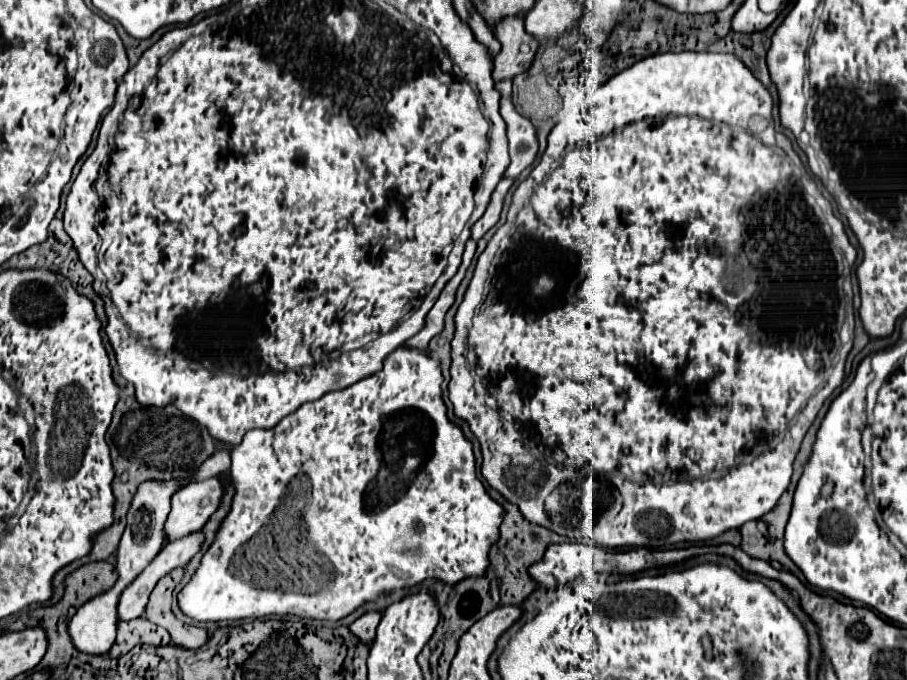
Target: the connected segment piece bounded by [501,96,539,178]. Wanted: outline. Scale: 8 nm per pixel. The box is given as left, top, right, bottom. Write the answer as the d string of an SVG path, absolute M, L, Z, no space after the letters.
M511 96L501 98L501 116L507 122L507 138L511 154L511 164L505 172L505 178L517 178L527 166L533 164L537 156L539 150L537 132L531 120L527 120L515 110Z

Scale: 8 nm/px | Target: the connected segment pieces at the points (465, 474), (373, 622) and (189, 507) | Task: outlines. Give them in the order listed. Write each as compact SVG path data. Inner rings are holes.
M401 346L399 350L395 350L393 354L389 354L383 360L383 368L379 372L375 372L373 376L367 376L367 378L355 382L347 390L335 390L331 394L323 394L315 402L303 404L295 414L289 414L287 418L283 418L283 422L279 422L279 426L275 426L271 430L251 430L251 432L247 432L243 436L243 442L239 446L231 448L231 460L233 460L231 480L233 480L233 486L235 486L235 498L233 498L231 512L225 518L225 522L221 524L221 530L217 534L215 544L205 552L199 570L195 572L191 582L179 592L179 608L189 618L195 618L199 622L265 618L265 616L271 616L271 614L279 614L279 616L297 614L297 616L337 622L337 620L345 618L347 614L351 614L363 602L373 600L373 596L393 592L393 590L399 590L399 588L405 588L405 586L415 586L415 584L423 582L425 578L439 578L447 584L453 584L453 582L459 582L459 578L467 578L467 574L483 574L483 570L487 568L487 546L491 546L491 542L495 542L495 534L499 532L499 522L501 522L503 508L487 494L481 480L477 480L473 444L469 440L465 440L463 432L455 424L449 422L447 412L445 412L445 404L441 400L441 382L443 382L443 376L441 376L439 362L429 358L427 352L411 350L411 348ZM429 454L431 454L431 458L433 456L437 458L435 466L431 466L431 468L427 466ZM303 492L311 494L311 498L309 498L311 501L307 504L307 512L302 515L303 528L299 528L297 532L299 532L301 538L305 536L309 545L315 550L319 550L319 554L325 554L325 557L331 560L331 566L335 566L335 582L331 582L331 586L327 586L327 590L319 590L319 594L289 594L291 580L243 582L243 578L231 578L231 558L235 558L235 550L239 550L239 546L243 546L243 542L251 542L251 534L255 534L255 530L259 530L259 526L263 526L263 522L267 522L267 514L271 514L271 510L299 512L299 494L303 494Z
M367 612L367 614L363 614L361 618L357 618L349 628L353 630L353 634L361 640L361 642L365 642L365 644L371 644L373 640L375 640L375 630L377 630L377 626L379 626L379 622L381 622L381 612Z
M221 478L191 482L177 490L171 500L171 514L167 518L167 540L183 538L201 530L213 512L219 508L225 486Z

